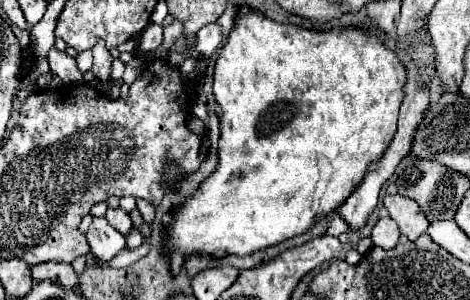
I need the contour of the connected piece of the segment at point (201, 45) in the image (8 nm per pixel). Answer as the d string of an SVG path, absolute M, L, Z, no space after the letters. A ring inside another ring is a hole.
M217 22L213 24L205 24L199 32L197 32L197 42L193 44L193 48L189 48L189 56L193 58L209 58L223 42L223 34L221 34L221 26Z

